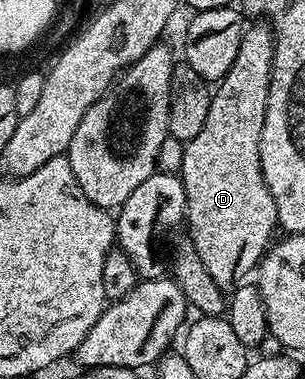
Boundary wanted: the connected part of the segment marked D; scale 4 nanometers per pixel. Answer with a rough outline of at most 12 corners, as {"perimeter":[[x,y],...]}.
{"perimeter":[[244,30],[178,174],[224,293],[279,218],[261,169],[275,32]]}

